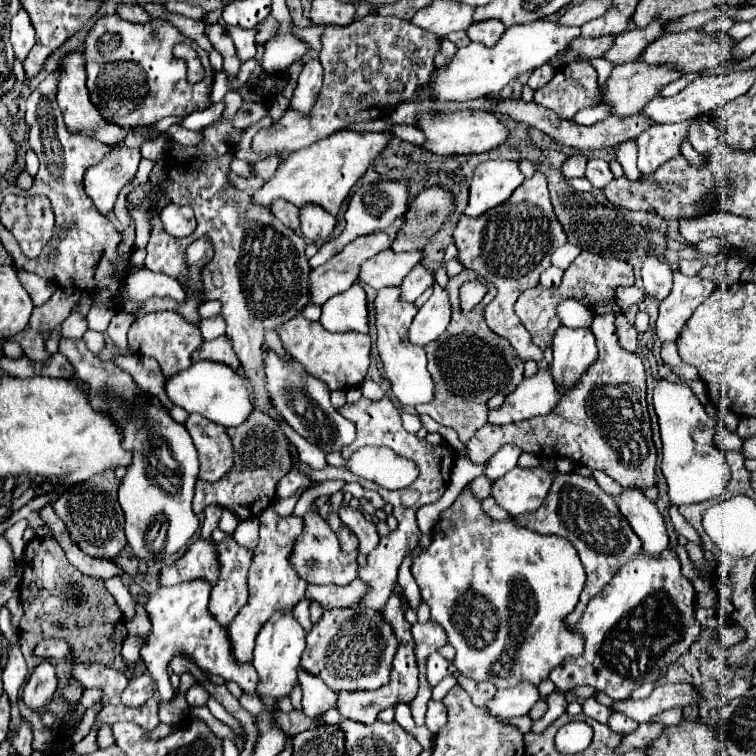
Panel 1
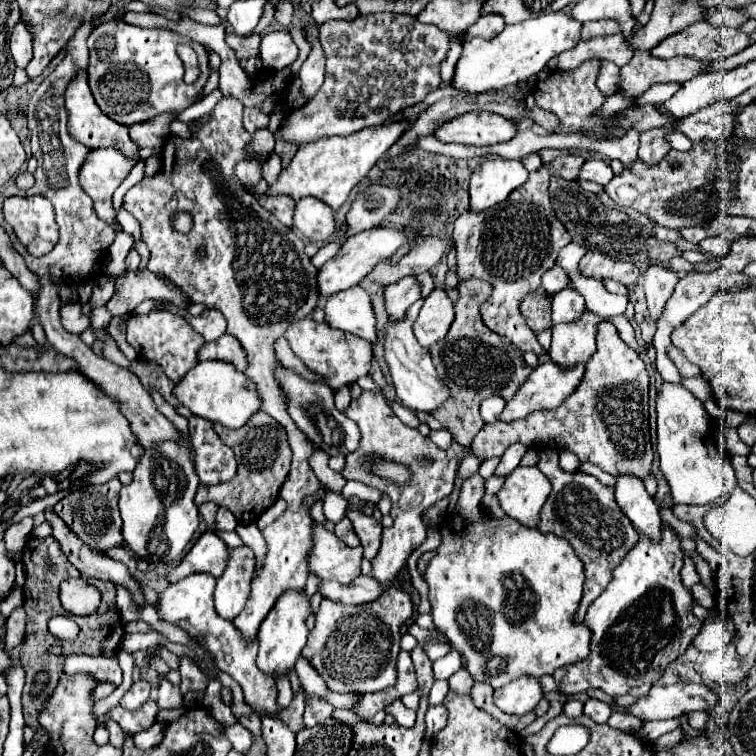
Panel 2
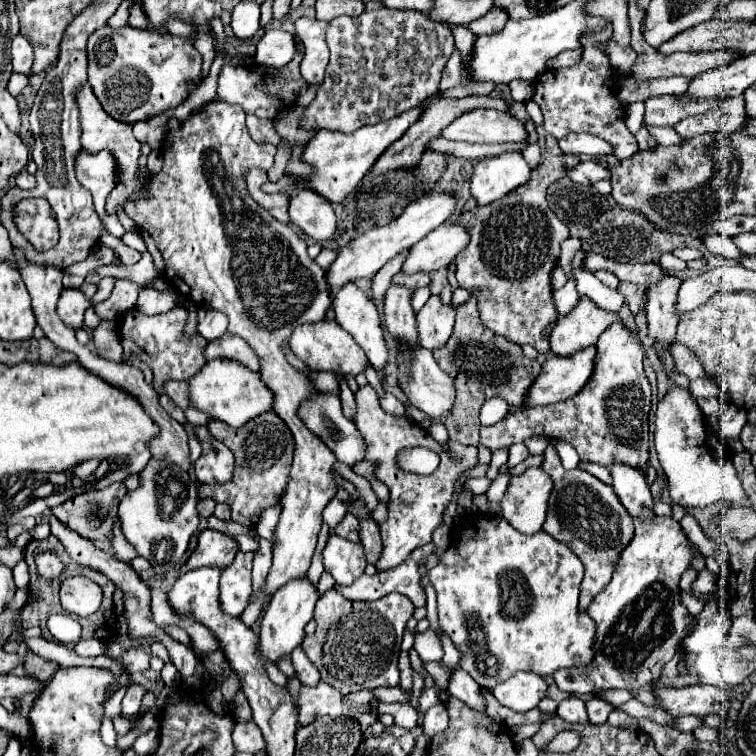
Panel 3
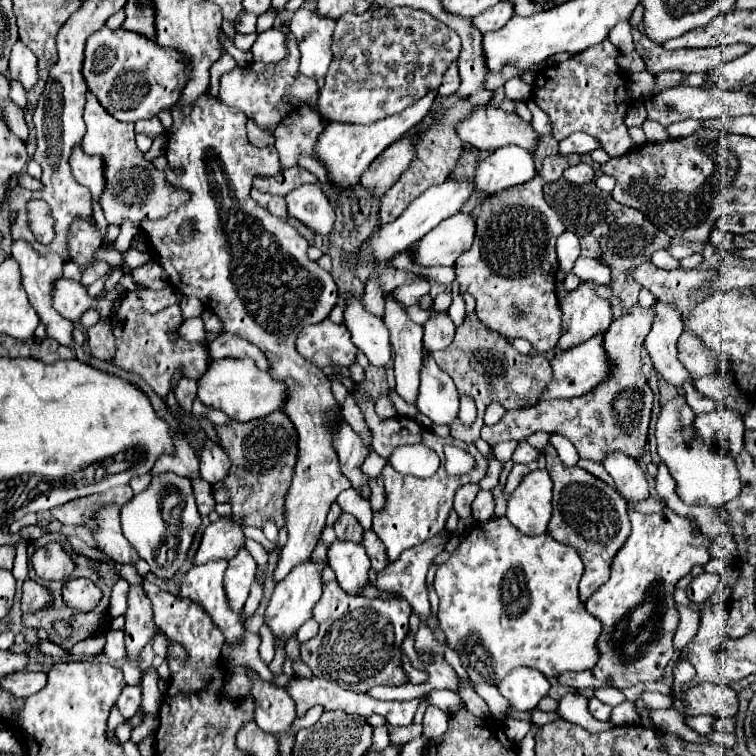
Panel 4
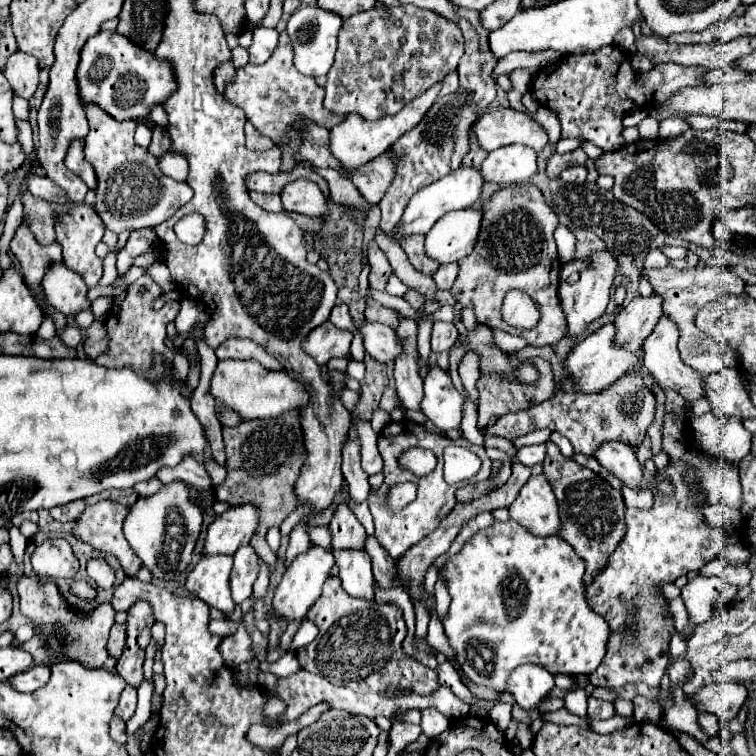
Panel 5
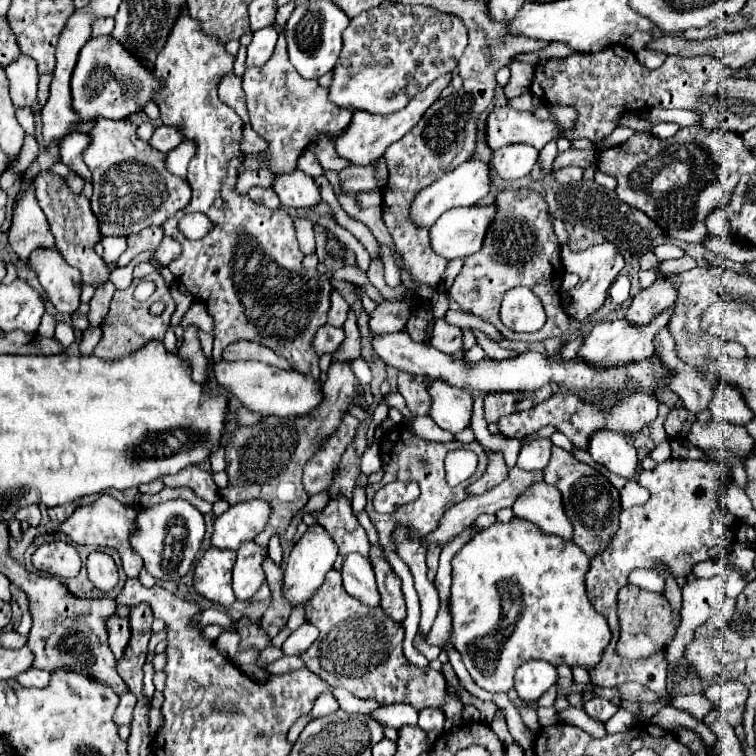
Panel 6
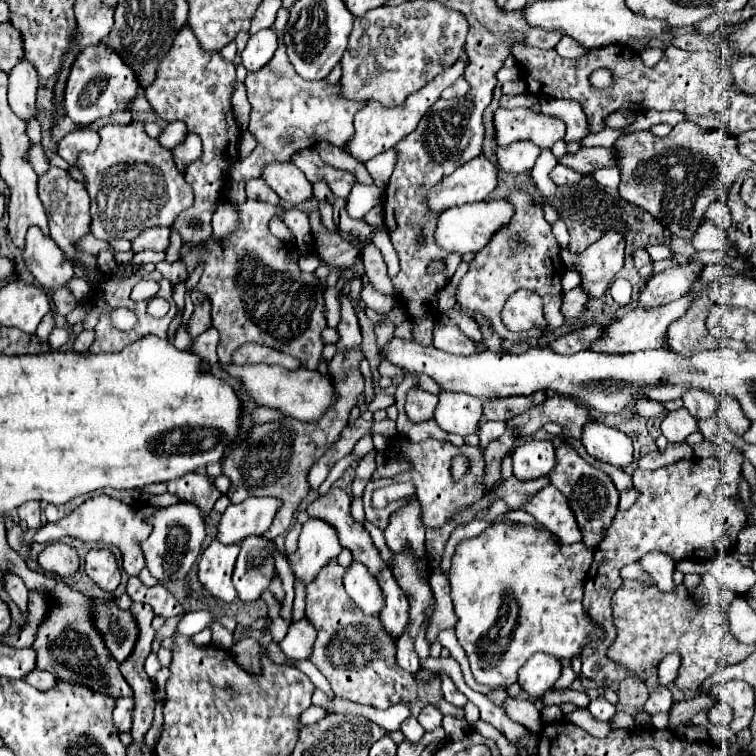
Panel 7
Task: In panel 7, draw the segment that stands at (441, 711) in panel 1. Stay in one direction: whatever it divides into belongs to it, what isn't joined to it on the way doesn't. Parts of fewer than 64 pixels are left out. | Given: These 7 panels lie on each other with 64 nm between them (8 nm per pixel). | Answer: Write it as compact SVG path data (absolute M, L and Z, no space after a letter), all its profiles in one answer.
M428 704L428 706L422 708L422 712L418 716L418 722L422 724L424 730L436 730L436 728L442 726L442 714L440 714L440 710L436 706Z

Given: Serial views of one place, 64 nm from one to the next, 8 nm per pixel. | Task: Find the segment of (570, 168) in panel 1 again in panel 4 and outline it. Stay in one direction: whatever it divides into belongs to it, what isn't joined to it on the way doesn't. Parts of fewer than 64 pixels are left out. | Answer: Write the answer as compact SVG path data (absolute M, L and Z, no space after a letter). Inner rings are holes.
M552 154L544 158L542 170L538 176L534 176L530 182L506 188L498 194L492 194L486 198L480 206L472 210L472 216L476 218L476 238L468 252L464 252L456 260L456 276L458 276L458 292L460 294L472 294L476 300L476 316L480 322L484 322L488 328L500 332L506 338L526 338L534 350L548 352L554 350L554 346L560 340L562 330L562 312L558 306L556 296L556 272L558 272L558 258L556 258L556 236L564 232L562 220L548 210L548 204L542 196L542 186L546 182L554 182L562 178L562 172L570 168L572 164L580 164L580 154ZM516 312L526 312L526 318L518 318Z

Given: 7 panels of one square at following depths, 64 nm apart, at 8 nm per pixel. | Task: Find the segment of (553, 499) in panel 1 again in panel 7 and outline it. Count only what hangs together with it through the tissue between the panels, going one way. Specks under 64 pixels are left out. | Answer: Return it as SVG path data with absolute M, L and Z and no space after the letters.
M564 442L556 448L556 458L558 458L558 464L550 472L548 478L570 500L572 510L576 514L576 520L580 524L580 530L584 532L582 542L590 548L596 548L598 542L602 540L602 530L608 528L616 516L618 490L614 488L612 478L606 472L602 472L602 470L590 466L586 460L582 460L580 454L568 442Z

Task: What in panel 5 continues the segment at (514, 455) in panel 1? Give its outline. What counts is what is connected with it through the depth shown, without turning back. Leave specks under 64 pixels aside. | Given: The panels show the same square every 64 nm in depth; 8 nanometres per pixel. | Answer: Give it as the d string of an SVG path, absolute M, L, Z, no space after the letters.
M536 444L536 446L524 446L518 450L516 460L522 462L524 466L534 466L542 464L546 458L546 444Z

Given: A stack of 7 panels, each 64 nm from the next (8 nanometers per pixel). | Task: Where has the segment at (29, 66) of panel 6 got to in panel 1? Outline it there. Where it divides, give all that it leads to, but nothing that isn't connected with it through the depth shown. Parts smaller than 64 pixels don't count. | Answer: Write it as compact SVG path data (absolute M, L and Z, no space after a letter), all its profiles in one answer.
M20 10L14 18L12 18L12 32L10 32L10 42L14 46L14 56L24 62L28 52L34 46L34 28L28 20L28 14L24 10Z

